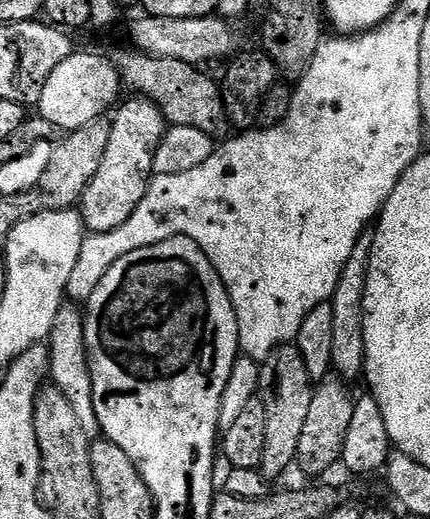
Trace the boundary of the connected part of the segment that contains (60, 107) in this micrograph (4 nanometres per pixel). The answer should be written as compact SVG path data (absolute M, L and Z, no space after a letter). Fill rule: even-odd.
M79 51L61 61L49 73L43 82L37 111L46 123L51 124L52 128L63 127L64 132L70 132L106 112L106 107L115 99L117 71L104 56L103 59L99 55Z

